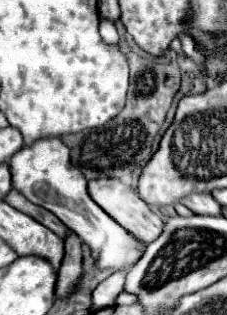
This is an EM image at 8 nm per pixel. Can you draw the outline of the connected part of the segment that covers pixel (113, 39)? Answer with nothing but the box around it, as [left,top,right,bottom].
[99,19,119,45]

